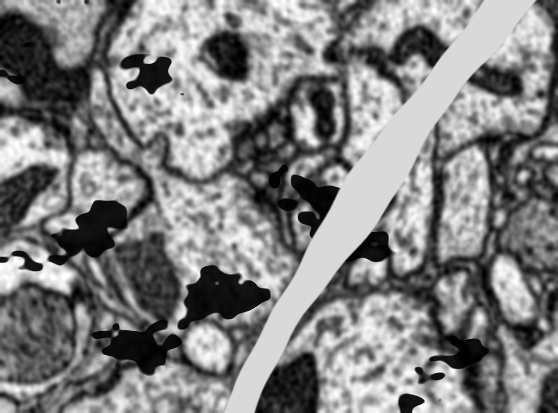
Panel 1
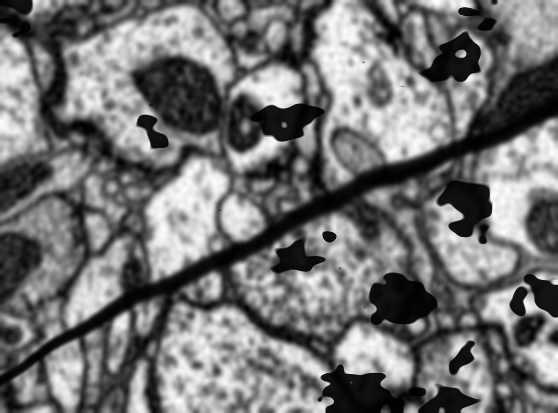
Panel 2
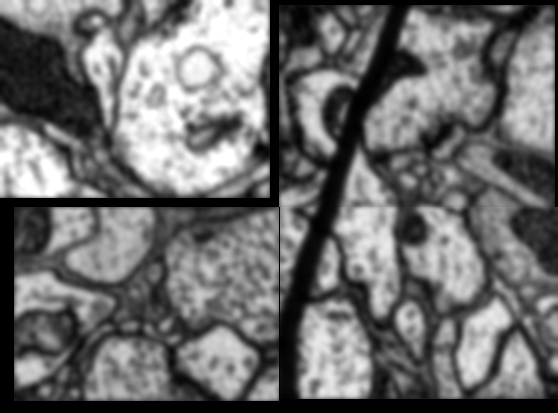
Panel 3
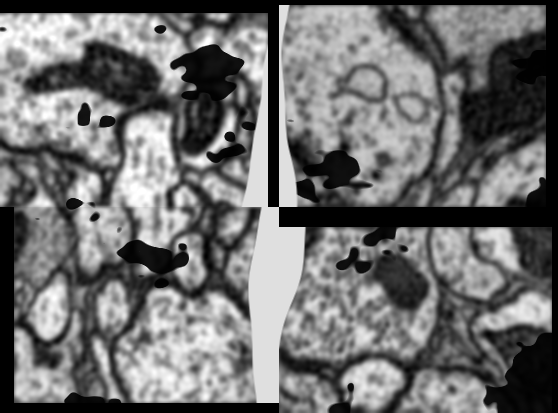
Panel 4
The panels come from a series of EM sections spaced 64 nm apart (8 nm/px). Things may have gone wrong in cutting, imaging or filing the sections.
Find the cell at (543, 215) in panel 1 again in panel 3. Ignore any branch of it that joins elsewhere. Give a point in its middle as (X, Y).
(528, 239)

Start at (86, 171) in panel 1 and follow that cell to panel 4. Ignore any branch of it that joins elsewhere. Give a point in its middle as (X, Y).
(452, 258)

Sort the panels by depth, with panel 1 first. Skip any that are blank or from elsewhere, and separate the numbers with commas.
1, 4, 3, 2

